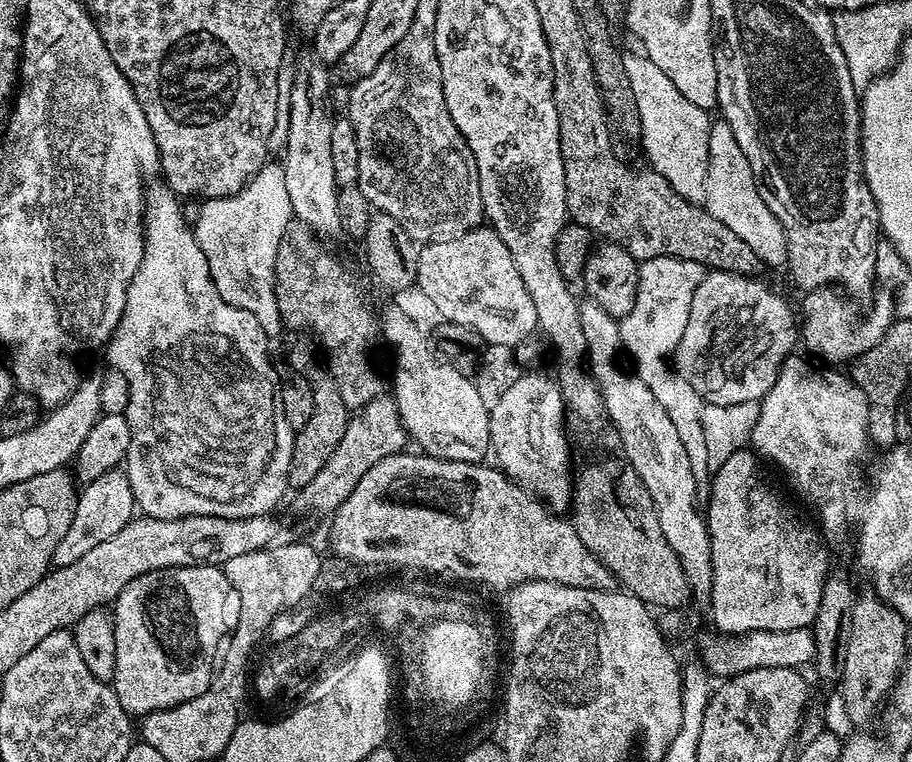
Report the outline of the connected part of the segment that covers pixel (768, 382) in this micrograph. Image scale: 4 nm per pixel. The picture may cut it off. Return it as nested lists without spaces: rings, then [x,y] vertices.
[[[712,270],[701,275],[690,302],[686,331],[674,353],[674,367],[707,403],[725,405],[763,400],[770,386],[774,386],[784,360],[793,355],[795,348],[792,347],[798,344],[797,317],[796,320],[792,317],[791,306],[764,282],[754,276],[739,276],[733,272]]]

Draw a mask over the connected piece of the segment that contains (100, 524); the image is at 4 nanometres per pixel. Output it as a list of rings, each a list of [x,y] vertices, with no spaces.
[[[113,470],[102,474],[102,478],[94,478],[94,482],[83,485],[79,489],[74,520],[58,542],[51,563],[61,568],[70,566],[70,562],[78,562],[82,554],[87,554],[92,547],[106,542],[106,538],[110,538],[113,534],[118,534],[122,526],[126,526],[134,519],[136,511],[136,499],[130,490],[127,471]]]

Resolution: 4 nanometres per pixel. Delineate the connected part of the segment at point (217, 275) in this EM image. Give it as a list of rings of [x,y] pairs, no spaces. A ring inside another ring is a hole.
[[[278,162],[264,164],[258,174],[248,180],[242,190],[220,199],[204,200],[201,205],[196,224],[193,223],[192,229],[196,241],[206,256],[211,278],[219,296],[230,305],[254,314],[259,325],[269,336],[275,336],[279,331],[282,332],[284,327],[281,315],[278,314],[276,294],[276,262],[278,245],[282,240],[283,231],[294,218],[283,165]]]

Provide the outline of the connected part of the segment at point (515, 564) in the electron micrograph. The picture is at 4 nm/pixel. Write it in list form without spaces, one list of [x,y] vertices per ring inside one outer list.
[[[405,450],[398,454],[390,454],[390,458],[382,458],[358,478],[358,486],[350,490],[346,502],[338,506],[336,511],[331,513],[332,533],[329,534],[328,540],[332,543],[332,552],[337,556],[344,558],[352,556],[352,560],[361,560],[369,564],[375,564],[377,561],[400,561],[401,563],[420,564],[427,568],[434,569],[452,569],[452,572],[459,573],[460,576],[476,577],[480,585],[492,588],[504,588],[511,590],[518,584],[525,584],[527,580],[541,580],[542,582],[554,582],[562,586],[574,586],[582,590],[602,590],[603,592],[613,591],[617,587],[618,581],[616,576],[604,563],[586,546],[582,546],[582,538],[578,538],[576,528],[563,515],[557,514],[540,499],[539,496],[532,495],[528,489],[523,488],[515,480],[508,479],[499,467],[491,466],[487,468],[487,463],[477,462],[454,462],[453,460],[439,460],[436,456],[426,456],[417,454],[415,451]]]

